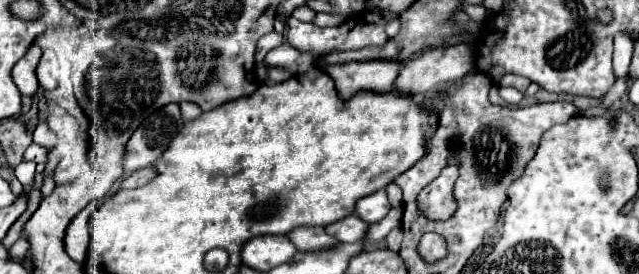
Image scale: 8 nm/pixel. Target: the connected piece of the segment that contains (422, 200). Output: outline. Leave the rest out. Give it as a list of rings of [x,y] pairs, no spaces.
[[[449,164],[429,186],[425,186],[417,196],[417,206],[429,220],[447,220],[453,216],[453,184],[457,180],[457,164]]]

